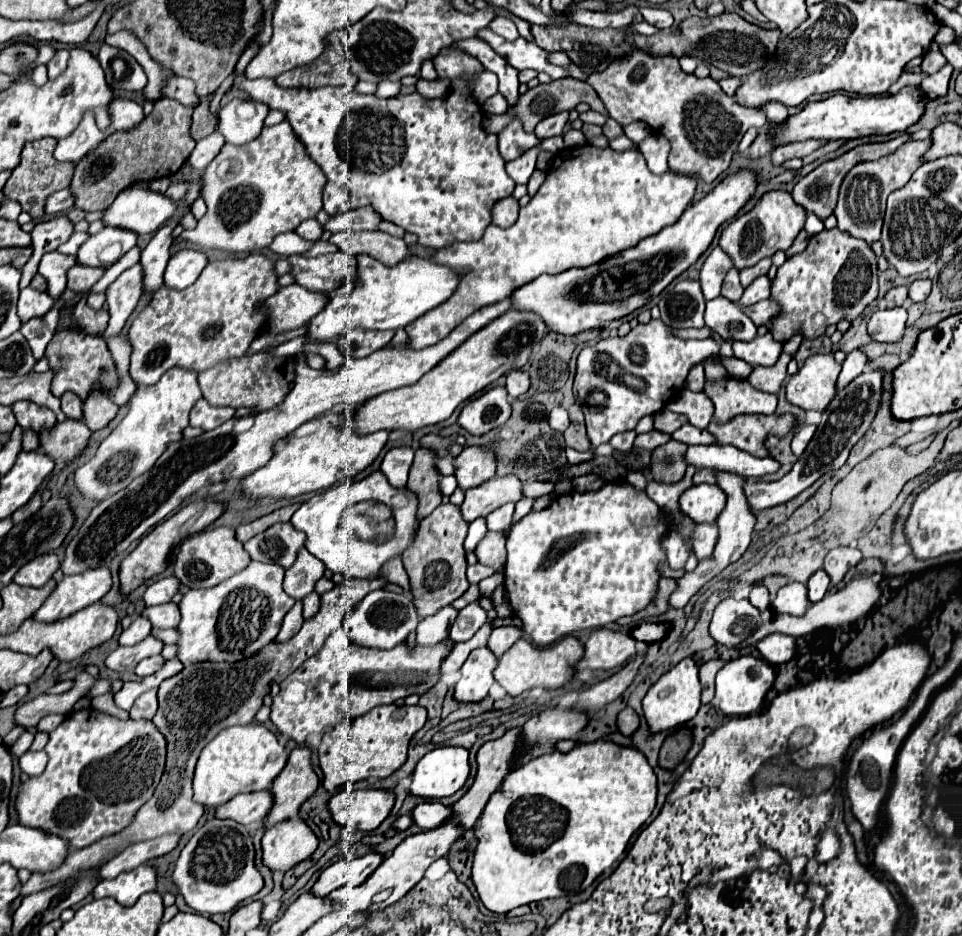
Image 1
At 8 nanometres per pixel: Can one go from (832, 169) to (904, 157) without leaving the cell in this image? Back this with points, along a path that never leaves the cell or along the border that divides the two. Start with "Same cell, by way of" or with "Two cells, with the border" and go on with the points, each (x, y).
Two cells, with the border (834, 213), (841, 182), (855, 164), (862, 161), (884, 158), (896, 152), (905, 142), (911, 140)

